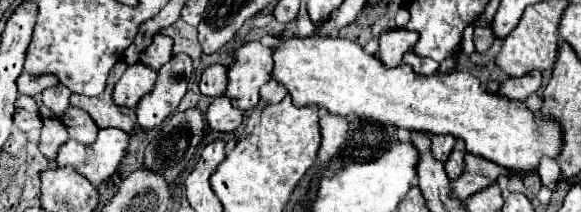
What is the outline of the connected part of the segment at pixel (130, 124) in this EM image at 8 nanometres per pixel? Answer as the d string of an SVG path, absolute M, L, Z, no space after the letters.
M124 60L114 64L114 68L110 70L110 76L108 76L108 84L100 96L86 98L86 96L72 94L70 106L82 108L84 112L88 112L92 116L92 120L98 124L98 128L120 128L130 134L136 126L136 112L130 108L120 108L112 102L114 84L118 82L118 78L122 78L126 68L128 66Z

